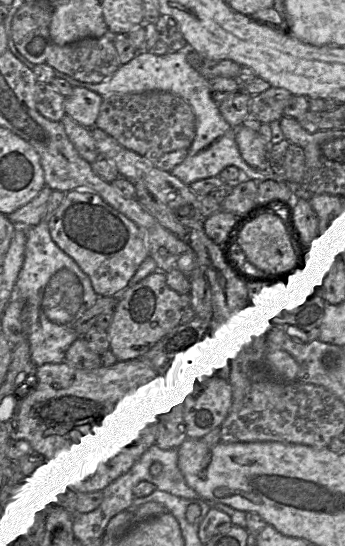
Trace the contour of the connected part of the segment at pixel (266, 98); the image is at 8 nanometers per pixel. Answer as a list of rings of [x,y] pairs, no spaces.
[[[270,87],[258,96],[251,97],[249,112],[263,124],[279,121],[292,96],[285,89]]]

